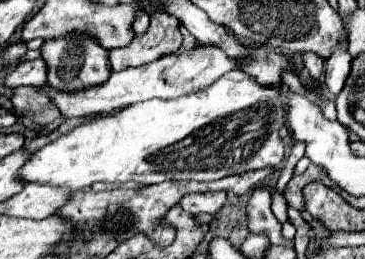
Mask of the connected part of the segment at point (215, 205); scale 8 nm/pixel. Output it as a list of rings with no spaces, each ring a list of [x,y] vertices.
[[[205,191],[205,193],[191,193],[185,195],[181,199],[181,207],[187,213],[217,213],[221,209],[221,205],[225,205],[227,201],[227,191]]]

